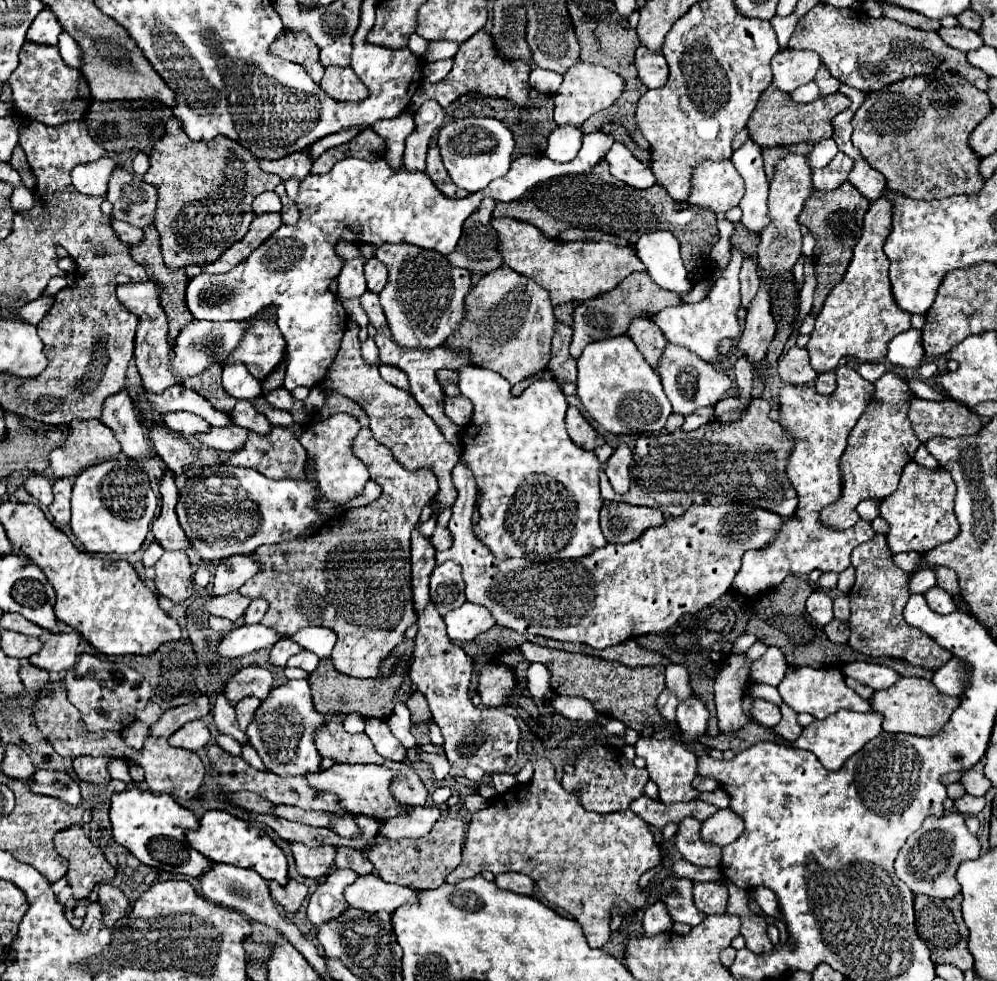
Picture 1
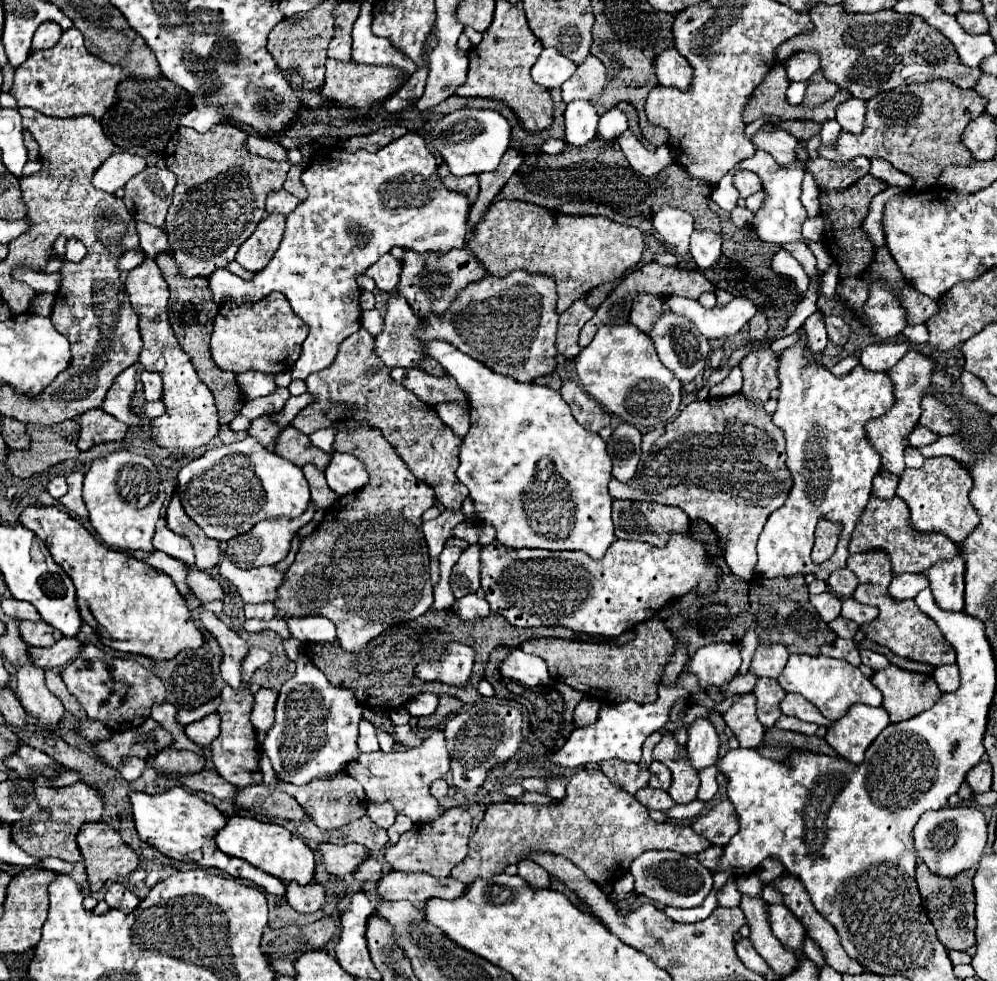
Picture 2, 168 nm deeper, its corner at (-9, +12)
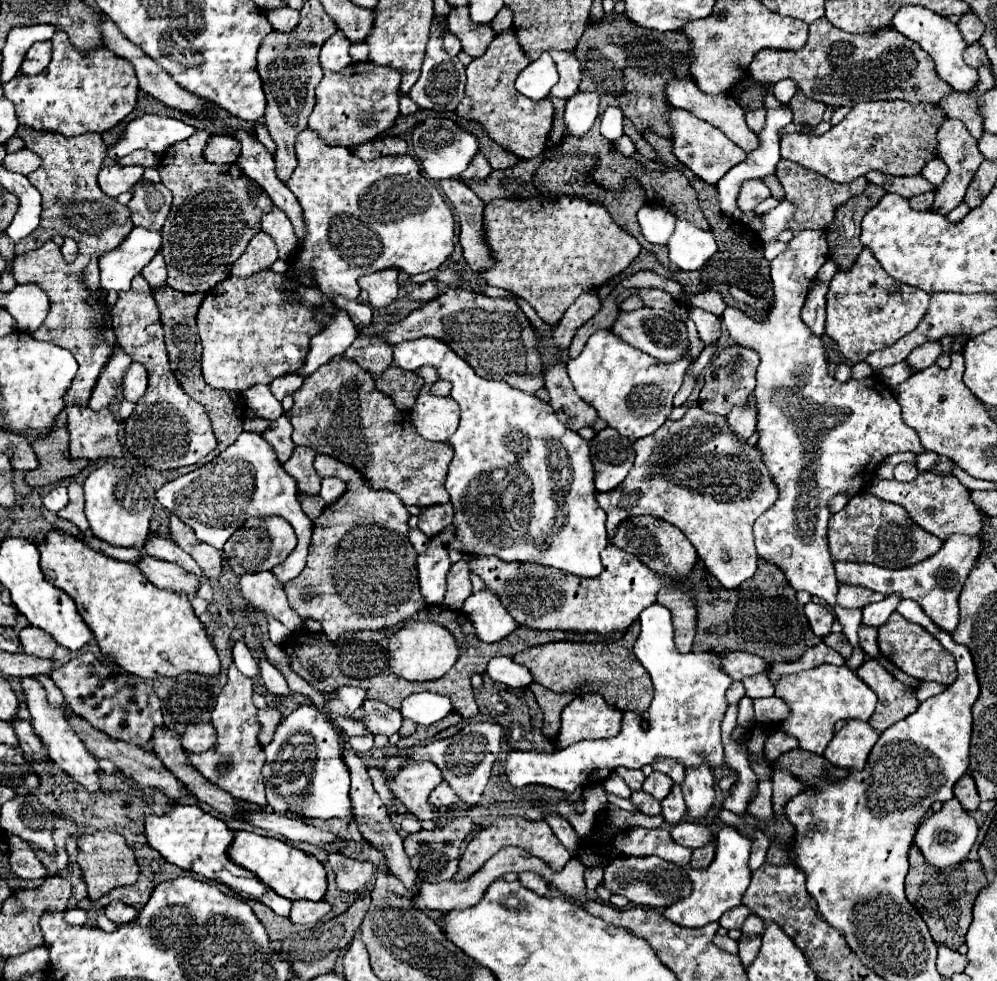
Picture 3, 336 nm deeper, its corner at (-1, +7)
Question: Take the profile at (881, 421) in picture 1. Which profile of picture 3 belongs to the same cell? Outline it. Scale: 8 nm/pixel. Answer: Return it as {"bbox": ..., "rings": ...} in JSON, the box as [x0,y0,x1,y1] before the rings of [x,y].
{"bbox":[906,342,942,370],"rings":[[[928,342],[928,344],[918,346],[914,352],[910,352],[906,362],[914,370],[924,370],[924,368],[932,366],[940,354],[942,354],[942,344],[940,342]]]}

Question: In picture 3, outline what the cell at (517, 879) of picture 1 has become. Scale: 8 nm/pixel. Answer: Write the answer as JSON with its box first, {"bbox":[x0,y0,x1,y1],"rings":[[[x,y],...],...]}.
{"bbox":[520,872,548,896],"rings":[[[522,872],[522,874],[520,874],[520,882],[522,882],[528,890],[532,890],[532,892],[536,892],[536,894],[540,894],[540,896],[544,896],[544,894],[548,892],[548,882],[544,880],[544,876],[540,876],[540,874],[536,874],[536,872]]]}

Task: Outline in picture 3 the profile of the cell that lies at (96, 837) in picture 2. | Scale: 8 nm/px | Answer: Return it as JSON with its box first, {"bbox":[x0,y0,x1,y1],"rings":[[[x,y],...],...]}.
{"bbox":[76,832,138,900],"rings":[[[94,832],[94,834],[84,834],[78,838],[78,858],[76,858],[82,874],[84,874],[84,882],[88,886],[88,896],[90,900],[98,900],[104,894],[108,894],[112,888],[118,886],[130,886],[138,880],[138,864],[134,858],[132,848],[126,844],[122,834],[116,832]]]}

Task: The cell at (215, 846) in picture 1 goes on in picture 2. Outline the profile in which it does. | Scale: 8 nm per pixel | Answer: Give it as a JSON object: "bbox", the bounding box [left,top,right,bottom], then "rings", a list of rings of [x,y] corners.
{"bbox":[214,815,314,885],"rings":[[[232,815],[226,821],[224,829],[216,833],[214,841],[216,841],[220,851],[224,851],[232,857],[240,857],[240,859],[248,861],[250,865],[278,877],[284,883],[298,881],[300,885],[304,885],[304,883],[310,883],[314,879],[314,853],[312,853],[312,849],[308,845],[304,845],[300,837],[292,835],[282,825],[264,823],[264,821],[258,821],[254,817]]]}

